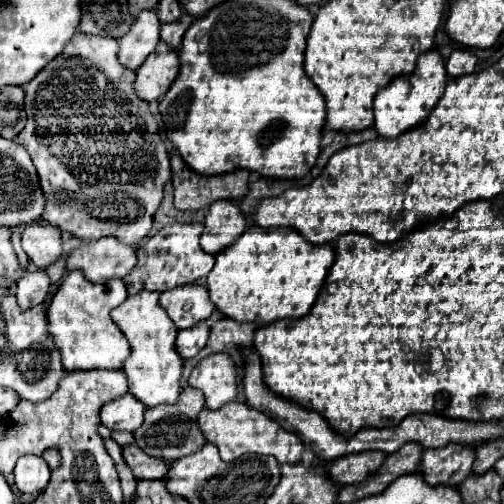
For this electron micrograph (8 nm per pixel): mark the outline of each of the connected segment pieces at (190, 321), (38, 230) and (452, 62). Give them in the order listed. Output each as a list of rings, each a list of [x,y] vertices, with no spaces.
[[[198,284],[162,292],[160,306],[166,310],[178,330],[192,328],[194,324],[206,320],[214,312],[214,304],[208,298],[208,290]]]
[[[42,222],[28,224],[22,232],[22,248],[28,254],[28,260],[44,270],[62,256],[60,230]]]
[[[454,50],[446,62],[448,76],[452,78],[458,78],[462,74],[472,74],[474,68],[476,68],[476,56],[468,50]]]

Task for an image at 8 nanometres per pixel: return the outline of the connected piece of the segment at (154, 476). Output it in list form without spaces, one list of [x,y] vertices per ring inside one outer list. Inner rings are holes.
[[[136,444],[122,446],[122,456],[124,456],[124,462],[130,466],[136,480],[162,480],[170,468],[168,462],[146,456]]]

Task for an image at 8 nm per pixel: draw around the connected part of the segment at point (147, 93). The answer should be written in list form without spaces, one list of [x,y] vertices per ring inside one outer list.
[[[160,42],[148,60],[144,60],[144,64],[136,70],[134,90],[138,92],[138,98],[144,102],[160,100],[178,76],[178,66],[178,54]]]

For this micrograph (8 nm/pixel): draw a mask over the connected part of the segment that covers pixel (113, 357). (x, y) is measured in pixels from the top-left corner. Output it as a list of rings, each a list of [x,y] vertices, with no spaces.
[[[68,272],[48,306],[48,332],[54,346],[62,354],[62,366],[68,372],[74,370],[120,370],[130,354],[130,346],[122,332],[112,322],[110,312],[128,298],[126,284],[122,280],[110,280],[106,284],[94,284],[82,276],[82,272]]]

